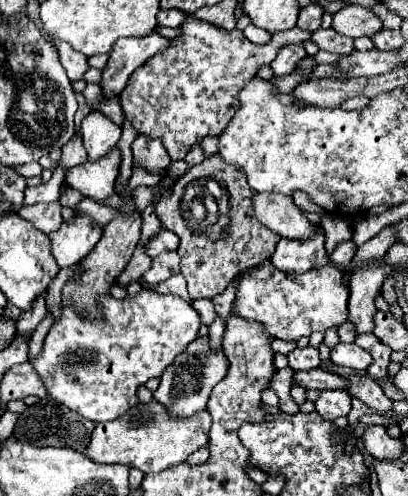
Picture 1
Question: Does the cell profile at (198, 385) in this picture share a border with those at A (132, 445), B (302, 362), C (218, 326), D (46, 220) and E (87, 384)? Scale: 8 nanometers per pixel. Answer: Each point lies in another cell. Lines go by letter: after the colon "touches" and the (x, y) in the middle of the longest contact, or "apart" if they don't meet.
A: touches (176, 417)
B: apart
C: touches (210, 347)
D: apart
E: touches (177, 355)

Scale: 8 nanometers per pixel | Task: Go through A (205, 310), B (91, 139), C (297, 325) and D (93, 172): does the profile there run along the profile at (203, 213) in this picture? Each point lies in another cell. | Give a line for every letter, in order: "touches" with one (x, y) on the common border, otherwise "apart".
A: touches (202, 297)
B: apart
C: touches (254, 266)
D: apart

